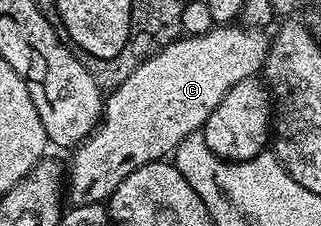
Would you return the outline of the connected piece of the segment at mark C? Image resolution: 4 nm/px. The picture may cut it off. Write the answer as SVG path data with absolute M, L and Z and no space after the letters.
M218 24L211 29L191 33L189 36L179 36L175 42L168 44L163 50L156 51L154 55L144 60L122 84L111 89L102 107L102 119L98 121L98 126L79 146L73 147L71 154L74 155L70 158L70 166L68 162L69 205L83 206L93 202L105 203L116 192L116 188L124 180L124 176L136 172L136 168L140 168L149 162L163 161L167 156L173 155L175 148L180 144L180 140L184 140L184 136L199 133L202 127L206 125L208 116L212 116L212 108L216 108L216 104L220 104L220 100L224 100L224 96L228 96L228 92L232 88L236 88L236 84L240 84L240 80L255 77L261 71L262 66L266 63L266 51L268 49L267 35L262 34L265 33L261 29L247 28L241 24Z

